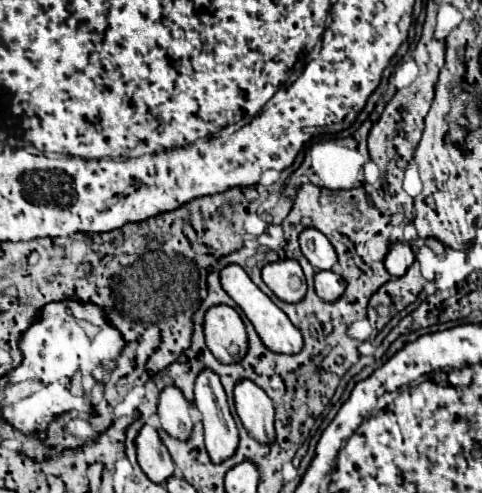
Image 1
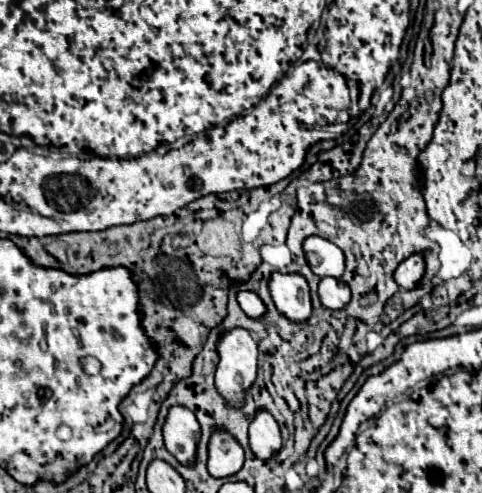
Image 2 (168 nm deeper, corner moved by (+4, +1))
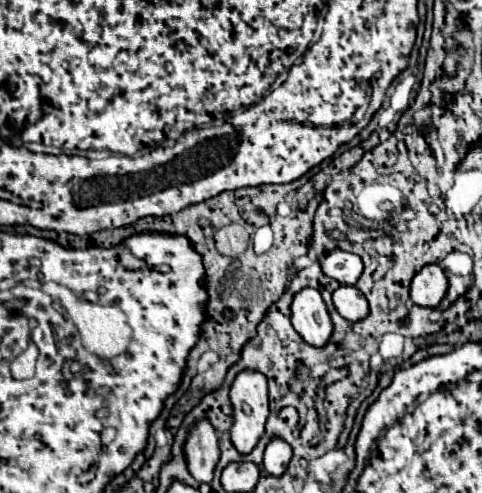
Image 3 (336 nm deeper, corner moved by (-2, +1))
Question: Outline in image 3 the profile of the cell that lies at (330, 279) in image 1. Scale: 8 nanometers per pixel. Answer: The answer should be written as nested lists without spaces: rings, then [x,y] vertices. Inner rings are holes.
[[[342,285],[340,289],[336,289],[332,299],[336,311],[348,321],[362,321],[370,313],[366,297],[352,285]]]

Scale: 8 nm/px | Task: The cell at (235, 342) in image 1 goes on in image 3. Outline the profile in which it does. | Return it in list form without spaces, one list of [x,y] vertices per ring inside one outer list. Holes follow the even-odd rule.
[[[256,371],[238,373],[230,389],[230,399],[234,405],[234,425],[230,429],[230,437],[238,453],[248,455],[258,445],[270,415],[266,377]]]

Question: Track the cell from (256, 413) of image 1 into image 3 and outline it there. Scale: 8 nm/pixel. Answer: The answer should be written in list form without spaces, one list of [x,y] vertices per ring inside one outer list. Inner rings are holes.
[[[274,439],[266,451],[264,451],[264,471],[268,475],[274,475],[274,477],[282,477],[284,471],[288,469],[288,463],[292,459],[292,447],[282,441],[282,439]]]

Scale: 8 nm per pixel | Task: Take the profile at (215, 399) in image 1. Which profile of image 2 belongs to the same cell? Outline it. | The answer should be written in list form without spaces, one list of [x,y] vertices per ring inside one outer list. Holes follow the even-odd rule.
[[[216,427],[208,441],[208,473],[212,477],[228,477],[234,475],[244,463],[244,451],[240,443],[224,431],[224,427]]]

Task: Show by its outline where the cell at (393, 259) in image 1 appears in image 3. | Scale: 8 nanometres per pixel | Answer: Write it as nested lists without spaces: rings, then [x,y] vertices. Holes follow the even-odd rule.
[[[426,265],[410,285],[410,299],[420,307],[438,307],[448,291],[448,279],[440,265]]]

